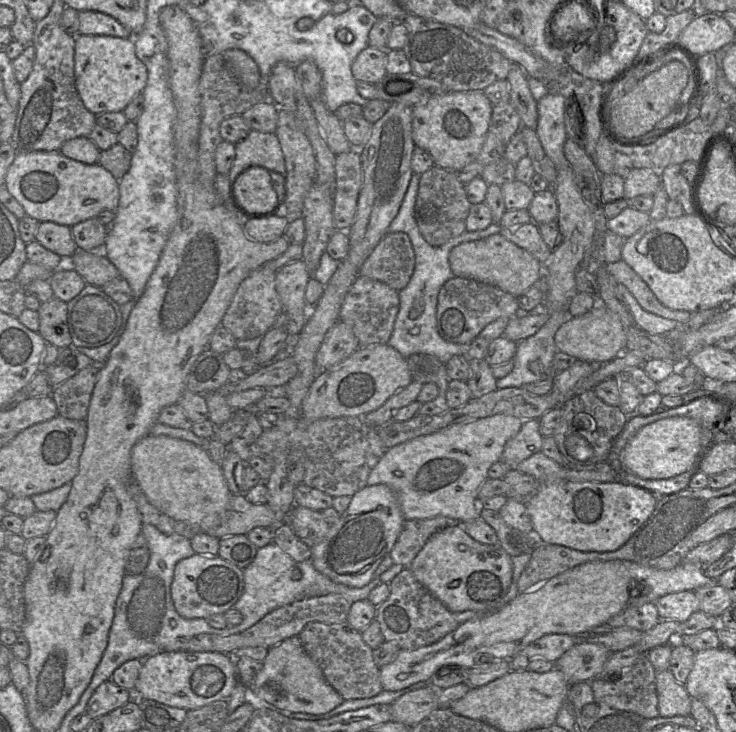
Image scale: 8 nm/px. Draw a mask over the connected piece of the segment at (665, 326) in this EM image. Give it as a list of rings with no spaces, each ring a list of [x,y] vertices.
[[[618,283],[618,289],[623,295],[636,323],[646,332],[653,335],[666,335],[679,325],[674,320],[666,319],[644,310],[623,284]]]

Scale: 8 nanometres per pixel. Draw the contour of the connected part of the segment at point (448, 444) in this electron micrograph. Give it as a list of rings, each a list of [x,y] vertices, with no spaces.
[[[496,414],[486,418],[453,424],[435,433],[419,436],[404,443],[398,444],[386,450],[376,466],[370,472],[367,479],[367,485],[372,486],[377,484],[386,484],[389,486],[397,496],[397,500],[405,521],[428,519],[438,516],[450,518],[457,523],[475,520],[479,517],[477,494],[483,482],[488,478],[488,470],[494,463],[500,460],[506,442],[513,438],[520,431],[522,423],[523,421],[517,417],[505,414]]]

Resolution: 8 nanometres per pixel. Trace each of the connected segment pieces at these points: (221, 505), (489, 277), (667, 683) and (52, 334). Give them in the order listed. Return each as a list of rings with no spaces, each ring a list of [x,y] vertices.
[[[148,434],[132,447],[130,460],[133,479],[148,501],[167,516],[177,521],[198,525],[201,533],[208,535],[225,521],[225,514],[229,510],[232,494],[222,468],[210,458],[206,449],[187,440]]]
[[[499,233],[453,248],[449,254],[449,264],[455,277],[474,279],[492,285],[515,297],[539,284],[544,275],[544,266],[532,254]]]
[[[669,669],[656,672],[655,677],[659,716],[689,716],[692,697],[686,691],[685,684],[680,684]]]
[[[52,298],[41,304],[38,313],[40,323],[38,333],[47,345],[54,345],[59,349],[73,346],[68,328],[67,303],[58,298]]]

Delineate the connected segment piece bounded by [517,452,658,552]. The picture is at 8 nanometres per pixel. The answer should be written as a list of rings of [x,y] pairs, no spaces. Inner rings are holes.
[[[541,452],[523,460],[517,470],[533,476],[540,482],[538,493],[526,504],[527,514],[532,521],[533,532],[538,542],[561,545],[582,552],[609,552],[622,547],[652,515],[658,499],[643,488],[619,481],[603,483],[565,480],[564,467]]]

